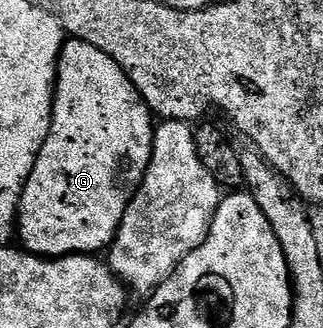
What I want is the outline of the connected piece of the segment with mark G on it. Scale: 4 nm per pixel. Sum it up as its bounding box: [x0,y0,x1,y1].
[19,38,155,257]

